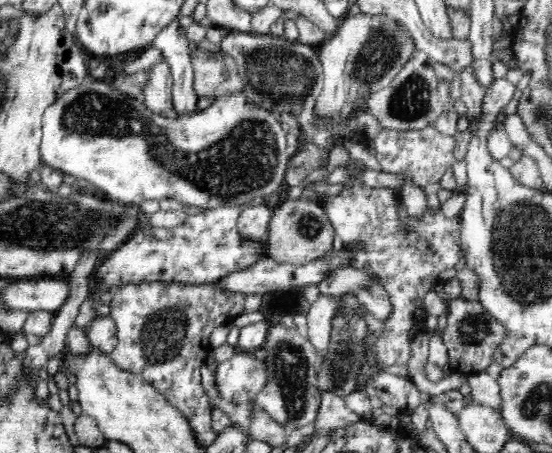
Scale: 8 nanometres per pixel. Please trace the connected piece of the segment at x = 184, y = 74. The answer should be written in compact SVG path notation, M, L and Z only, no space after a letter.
M177 16L156 34L152 46L162 51L172 74L171 95L173 108L181 116L190 117L198 112L199 97L194 91L194 66L192 64L192 42L178 23Z

